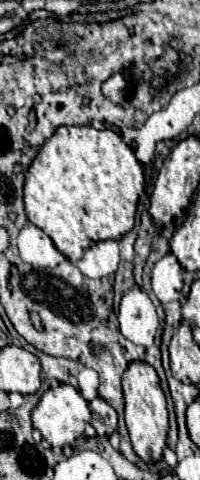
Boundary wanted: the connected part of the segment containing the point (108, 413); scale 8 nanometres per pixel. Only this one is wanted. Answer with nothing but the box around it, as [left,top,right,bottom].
[88,398,118,436]

